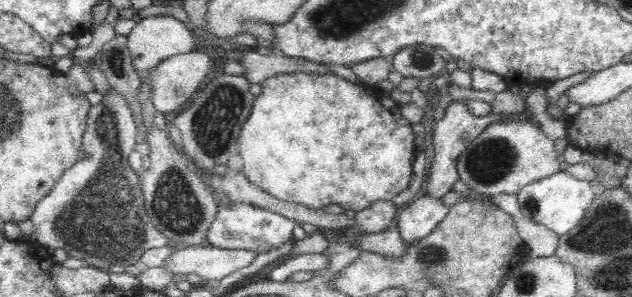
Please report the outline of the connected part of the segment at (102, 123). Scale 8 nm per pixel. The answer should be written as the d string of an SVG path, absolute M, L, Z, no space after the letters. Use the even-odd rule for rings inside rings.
M111 89L109 94L102 96L100 103L91 105L85 124L81 150L87 153L87 156L64 173L52 191L39 201L28 220L34 224L36 241L48 249L64 249L72 258L84 261L85 265L105 271L112 265L136 270L138 262L148 249L166 247L169 241L149 220L145 210L140 172L132 170L128 164L128 155L134 150L138 132L134 111L123 94Z

